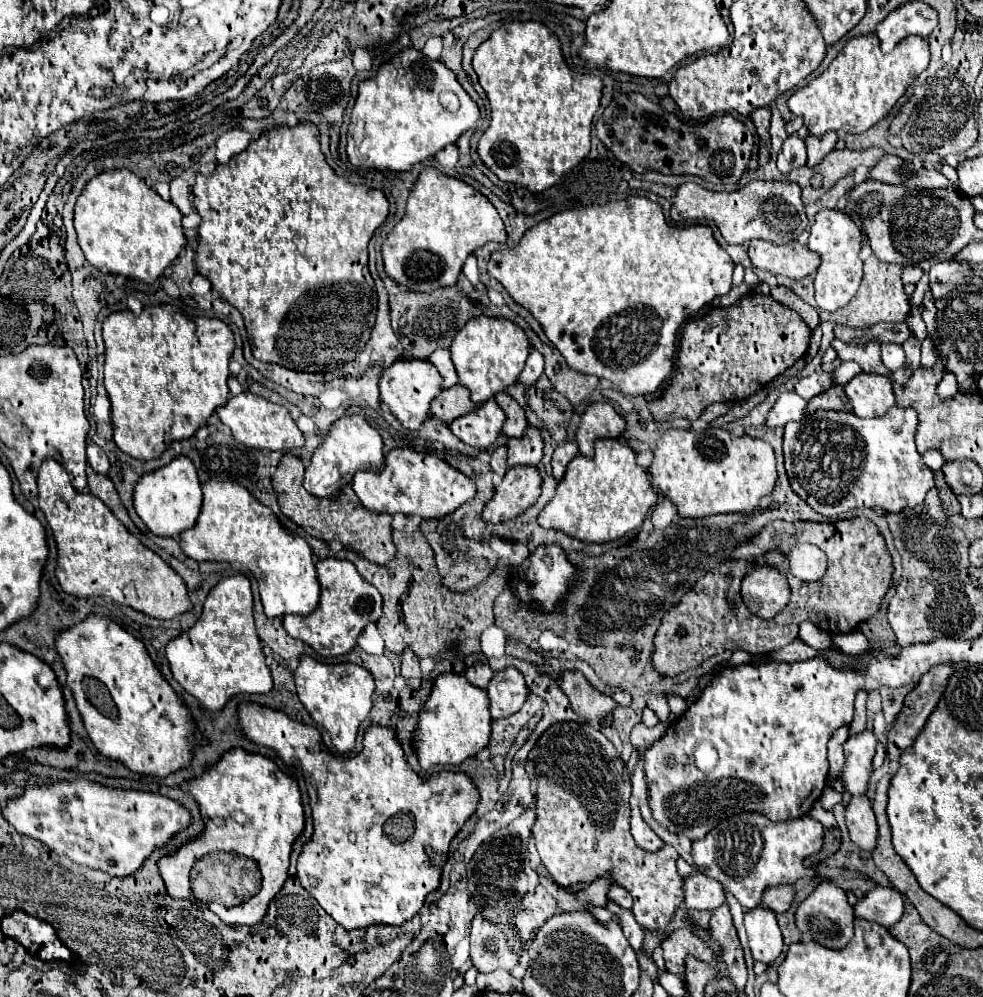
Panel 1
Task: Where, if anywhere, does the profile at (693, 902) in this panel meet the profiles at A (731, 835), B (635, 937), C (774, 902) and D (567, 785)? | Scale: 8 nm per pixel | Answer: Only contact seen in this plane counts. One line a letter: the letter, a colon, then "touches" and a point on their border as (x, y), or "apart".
A: touches (711, 877)
B: apart
C: apart
D: touches (682, 890)

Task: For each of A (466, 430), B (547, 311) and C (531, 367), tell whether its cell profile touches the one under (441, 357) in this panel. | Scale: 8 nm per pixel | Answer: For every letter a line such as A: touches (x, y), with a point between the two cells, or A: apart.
A: apart
B: apart
C: apart

